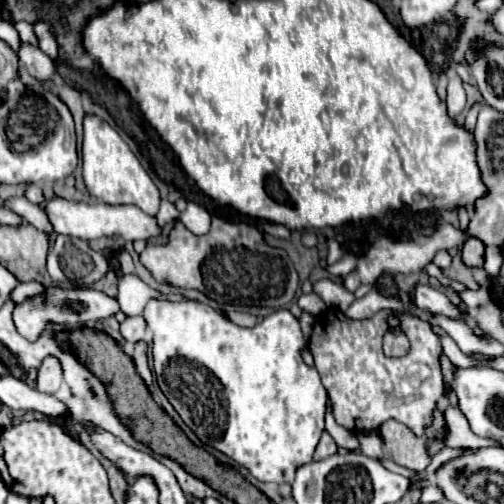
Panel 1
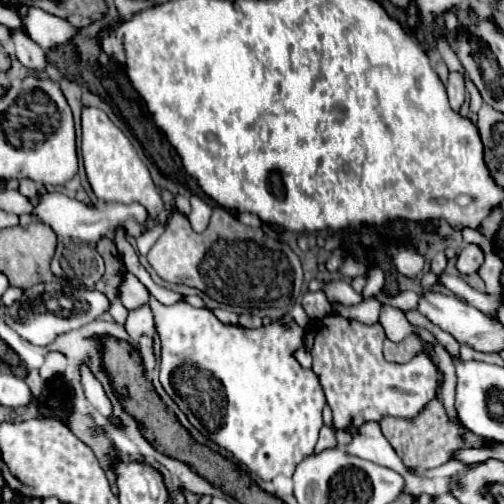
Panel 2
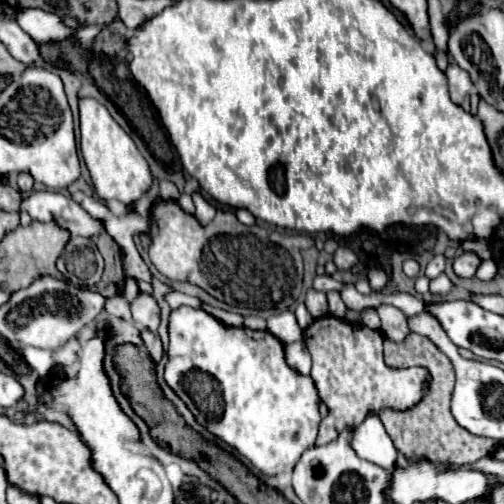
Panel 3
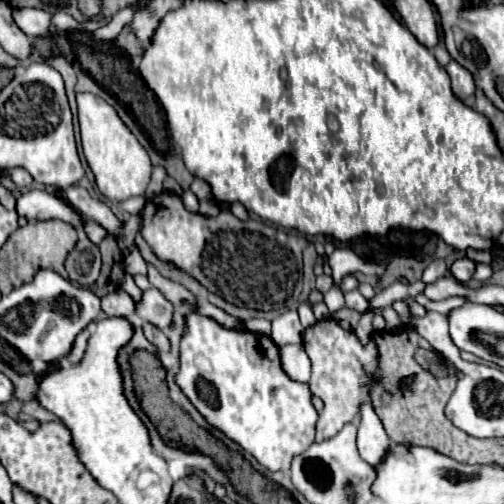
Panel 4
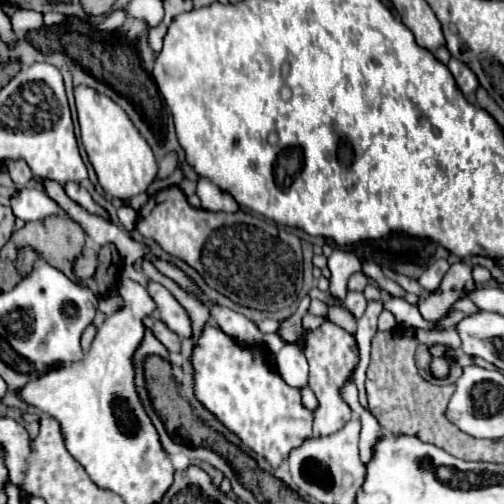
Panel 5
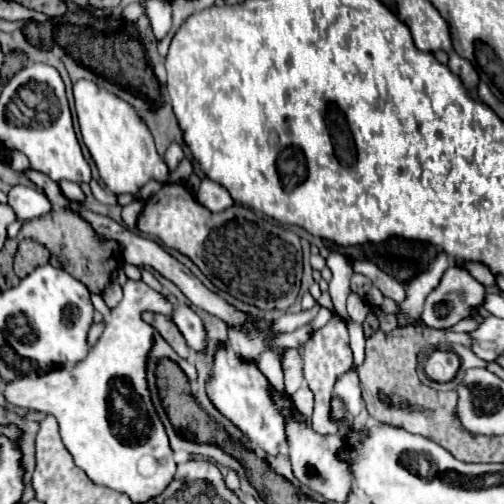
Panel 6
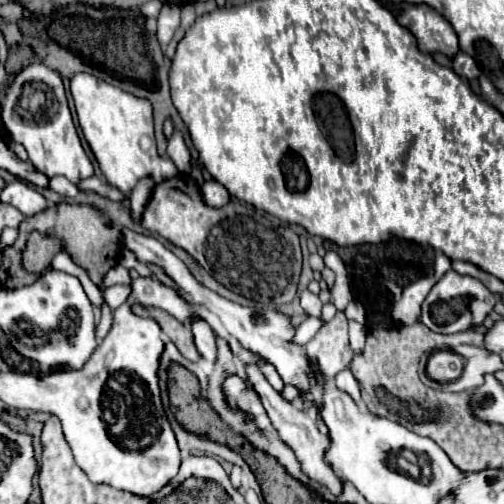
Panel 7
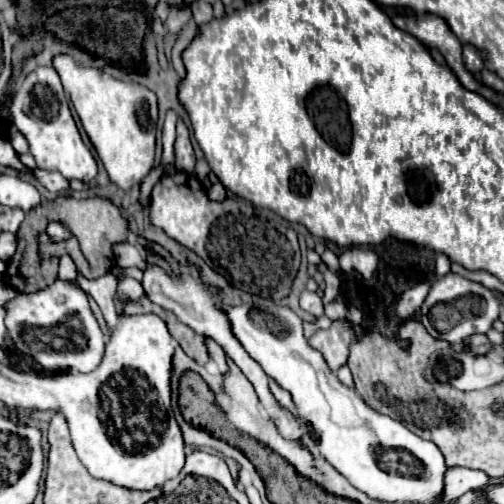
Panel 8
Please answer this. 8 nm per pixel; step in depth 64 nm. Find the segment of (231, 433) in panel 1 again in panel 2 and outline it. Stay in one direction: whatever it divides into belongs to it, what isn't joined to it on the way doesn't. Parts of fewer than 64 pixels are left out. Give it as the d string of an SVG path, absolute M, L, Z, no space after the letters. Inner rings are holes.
M151 295L149 304L156 318L156 332L162 338L160 382L188 416L192 426L232 452L238 462L246 464L262 480L272 480L278 474L292 476L294 468L314 452L318 430L322 426L322 408L326 404L318 376L312 370L304 370L292 356L294 350L304 344L304 330L296 326L290 316L248 330L222 324L210 310L194 308L186 302L164 306Z

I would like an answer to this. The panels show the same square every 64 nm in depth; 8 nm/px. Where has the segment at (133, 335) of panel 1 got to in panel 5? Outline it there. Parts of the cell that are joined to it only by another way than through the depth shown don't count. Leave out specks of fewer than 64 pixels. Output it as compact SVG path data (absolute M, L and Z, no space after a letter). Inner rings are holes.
M148 280L148 292L160 310L162 322L180 338L192 338L192 320L188 312L180 306L180 302L162 284L154 280Z

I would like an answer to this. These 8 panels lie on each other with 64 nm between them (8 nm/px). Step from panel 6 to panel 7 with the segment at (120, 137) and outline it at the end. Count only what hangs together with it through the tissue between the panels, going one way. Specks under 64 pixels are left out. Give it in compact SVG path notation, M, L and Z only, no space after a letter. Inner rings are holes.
M78 72L70 78L70 92L76 104L80 128L104 172L106 180L120 192L130 192L144 176L152 176L156 182L170 178L168 158L158 158L154 140L154 114L152 102L140 100L122 88L116 88L96 76Z

